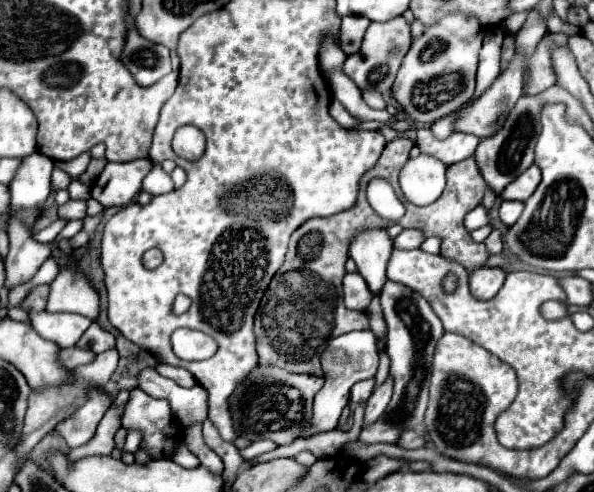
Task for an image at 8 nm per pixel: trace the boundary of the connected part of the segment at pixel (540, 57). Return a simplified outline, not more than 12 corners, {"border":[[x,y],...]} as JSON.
{"border":[[545,33],[529,59],[525,95],[555,85],[551,51],[563,35]]}

